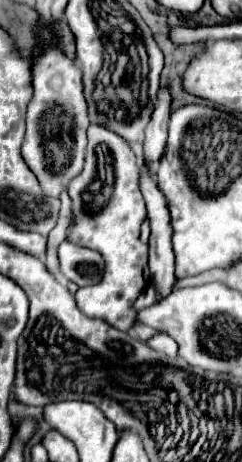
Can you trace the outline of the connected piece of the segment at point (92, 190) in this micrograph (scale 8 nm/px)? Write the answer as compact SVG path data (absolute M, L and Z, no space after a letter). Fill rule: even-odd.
M92 123L88 127L84 169L68 185L68 191L74 213L74 225L68 231L68 239L76 245L100 251L106 261L102 281L78 289L78 307L86 315L104 319L108 325L126 331L136 319L134 301L151 280L148 245L140 241L140 225L146 219L146 205L138 187L138 163L134 151L124 139L120 139L120 135L112 135L106 127Z

